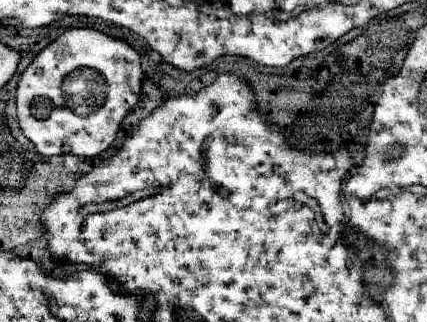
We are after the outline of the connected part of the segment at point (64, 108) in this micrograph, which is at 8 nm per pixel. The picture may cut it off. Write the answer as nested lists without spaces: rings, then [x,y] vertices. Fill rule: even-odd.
[[[68,29],[20,75],[18,121],[40,155],[62,155],[72,149],[72,155],[96,157],[116,139],[126,113],[138,103],[140,87],[140,55],[128,43],[92,29]],[[78,69],[92,69],[92,77],[80,77],[80,87],[68,89],[66,95],[62,83]]]

